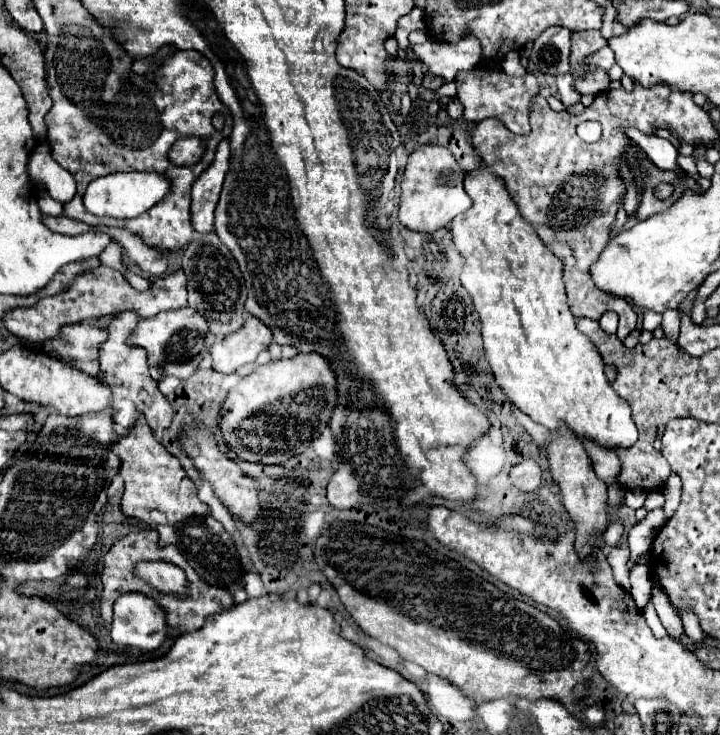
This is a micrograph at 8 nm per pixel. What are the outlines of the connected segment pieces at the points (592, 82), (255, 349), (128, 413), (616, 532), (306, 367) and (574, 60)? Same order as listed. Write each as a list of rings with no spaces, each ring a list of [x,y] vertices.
[[[592,69],[588,75],[584,75],[582,81],[576,83],[576,89],[580,93],[592,93],[598,95],[602,91],[608,91],[608,75],[604,69]]]
[[[246,315],[246,321],[238,331],[212,345],[212,367],[220,373],[234,373],[238,367],[256,361],[260,351],[264,351],[270,343],[270,327],[266,327],[258,317]]]
[[[124,311],[124,313],[114,315],[110,319],[110,323],[106,327],[108,339],[100,347],[100,375],[98,375],[98,383],[112,391],[112,397],[114,397],[114,403],[112,403],[114,421],[122,429],[132,427],[134,419],[138,417],[138,413],[144,413],[148,425],[154,431],[160,431],[160,429],[166,429],[170,425],[170,421],[172,421],[172,407],[166,401],[166,397],[158,391],[158,383],[150,375],[146,351],[142,347],[128,345],[128,339],[130,339],[130,335],[134,335],[136,325],[138,325],[138,315],[134,311]]]
[[[610,523],[608,529],[606,529],[604,535],[602,535],[602,539],[604,539],[604,547],[606,547],[606,549],[616,547],[618,541],[620,541],[620,537],[622,537],[622,525],[620,525],[620,523]]]
[[[298,353],[290,359],[280,359],[276,363],[264,365],[252,375],[248,375],[240,385],[236,385],[224,401],[222,433],[226,443],[238,453],[244,461],[256,463],[284,463],[290,457],[304,453],[312,441],[328,425],[328,417],[338,405],[338,377],[330,361],[320,353]]]
[[[586,29],[586,31],[574,31],[572,33],[572,53],[570,53],[570,63],[572,75],[582,75],[586,71],[584,67],[584,57],[602,49],[606,45],[606,39],[600,35],[600,31]]]

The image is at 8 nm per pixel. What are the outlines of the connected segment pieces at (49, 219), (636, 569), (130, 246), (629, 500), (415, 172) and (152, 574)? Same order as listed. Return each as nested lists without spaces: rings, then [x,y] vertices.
[[[42,213],[42,223],[54,231],[54,233],[62,233],[62,235],[82,235],[86,231],[100,231],[98,227],[88,227],[84,223],[78,223],[74,219],[68,219],[68,217],[52,217],[52,215],[46,215]]]
[[[636,563],[632,567],[632,571],[630,571],[630,583],[632,583],[630,595],[634,597],[634,601],[638,603],[638,607],[644,609],[644,605],[650,599],[650,589],[652,589],[650,567],[648,565],[642,565],[642,563]]]
[[[100,227],[104,233],[108,233],[122,249],[124,257],[134,263],[146,277],[160,277],[166,271],[166,257],[162,257],[162,251],[154,247],[146,247],[140,239],[140,235],[134,235],[126,229],[118,227]]]
[[[628,489],[625,493],[625,504],[633,509],[639,509],[644,505],[647,493],[640,489]]]
[[[424,145],[418,147],[406,165],[404,181],[402,181],[402,195],[400,195],[400,209],[398,209],[398,221],[418,233],[434,233],[442,227],[446,227],[456,215],[468,211],[472,207],[472,201],[468,199],[464,191],[464,171],[456,163],[454,155],[438,145]]]
[[[140,561],[134,565],[134,573],[164,595],[174,595],[180,599],[188,595],[190,583],[186,579],[186,573],[182,571],[182,567],[170,561]]]

